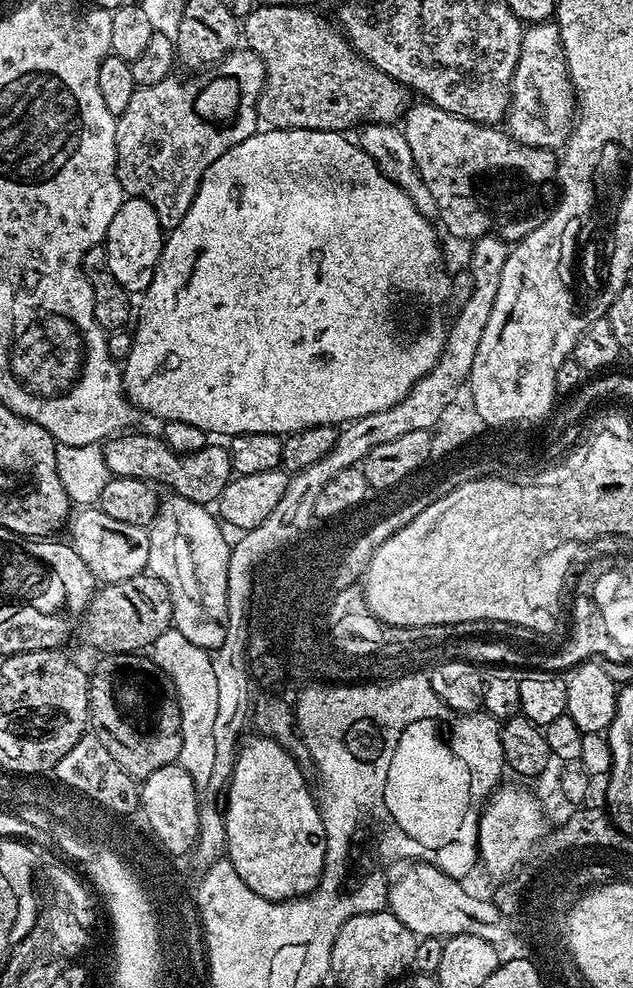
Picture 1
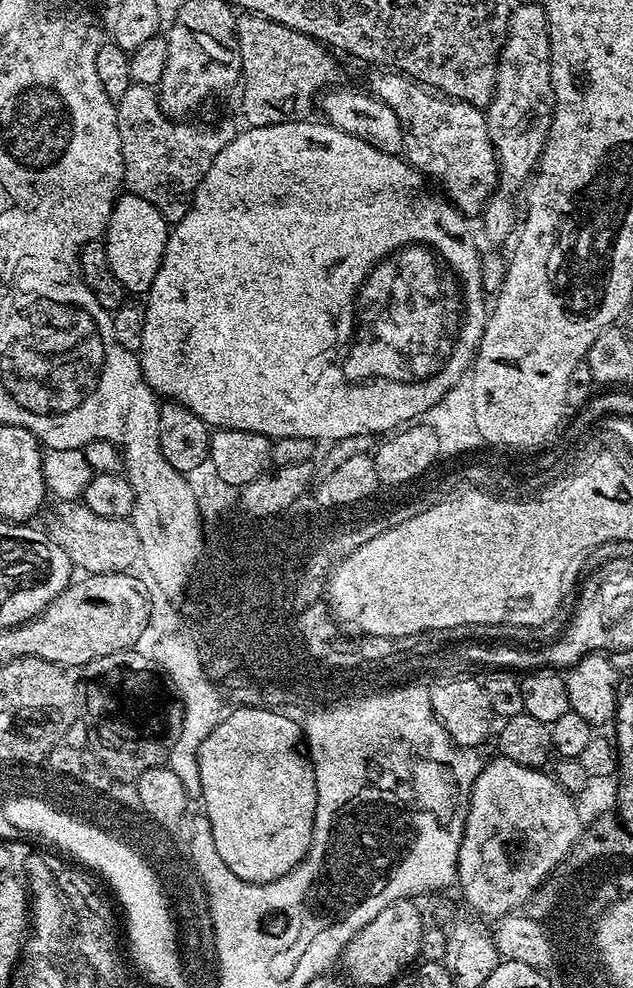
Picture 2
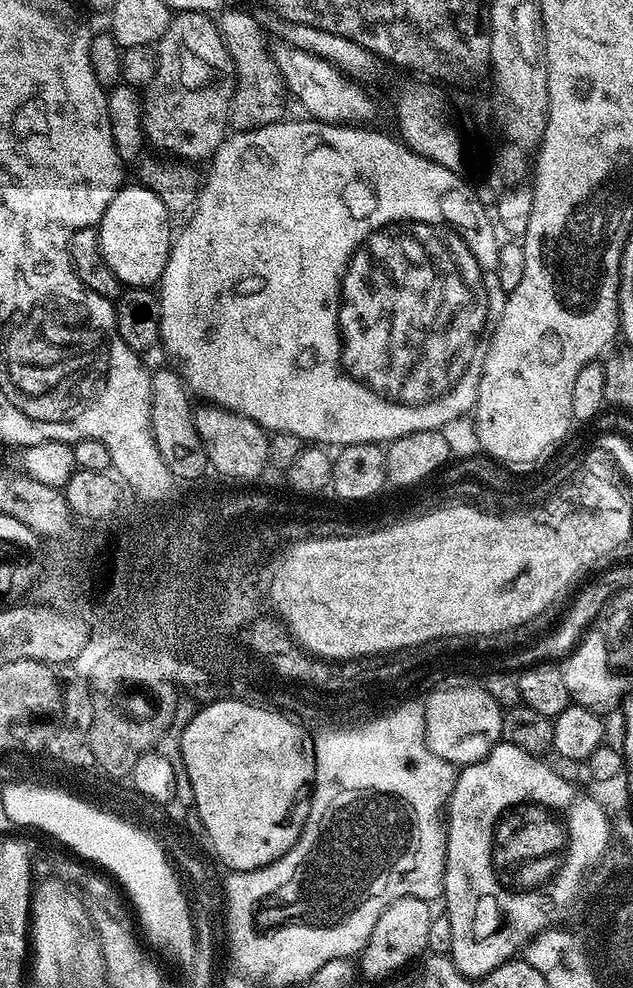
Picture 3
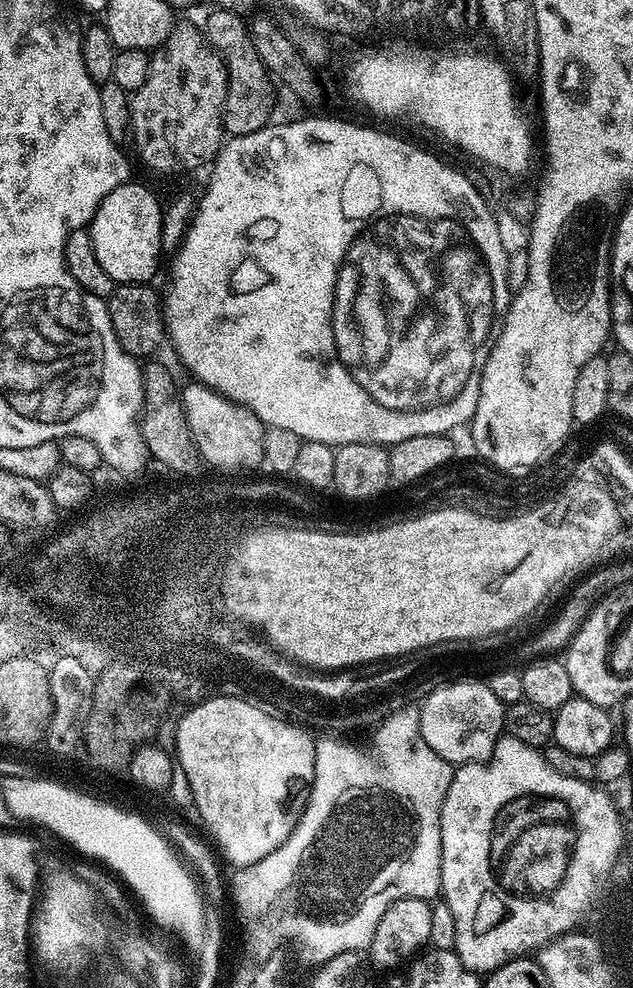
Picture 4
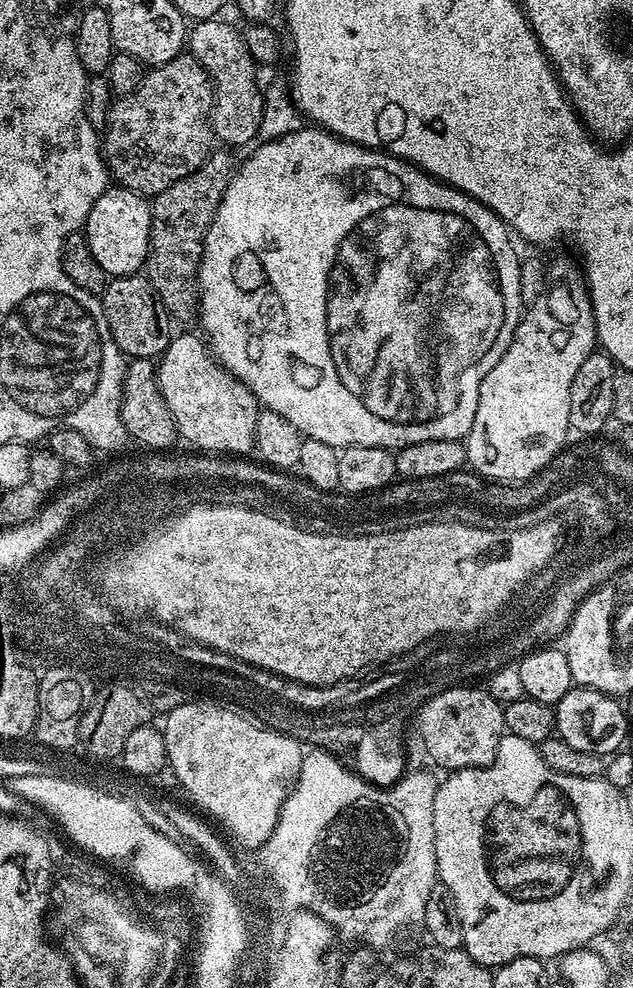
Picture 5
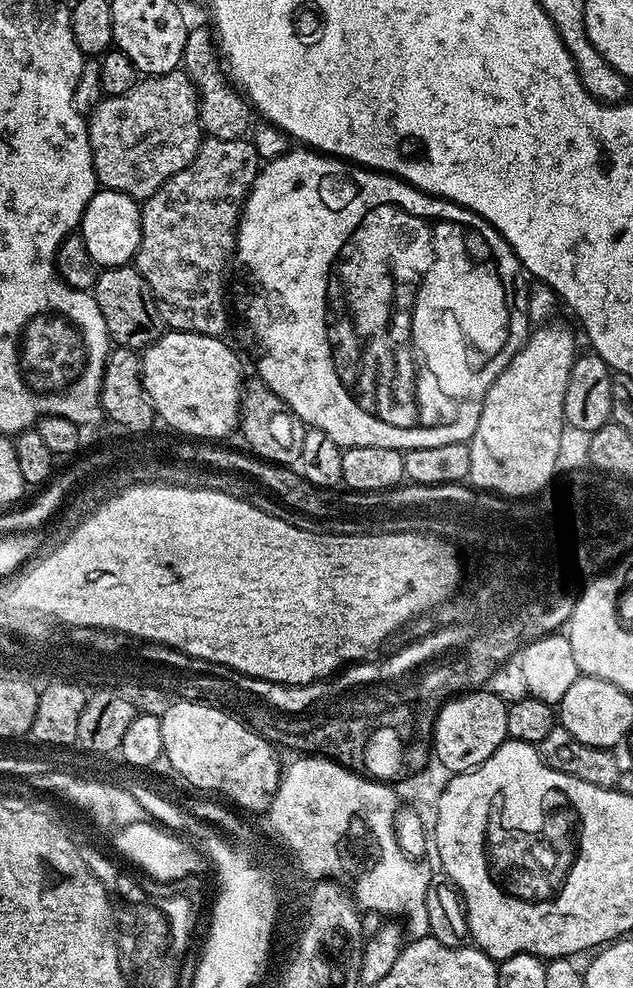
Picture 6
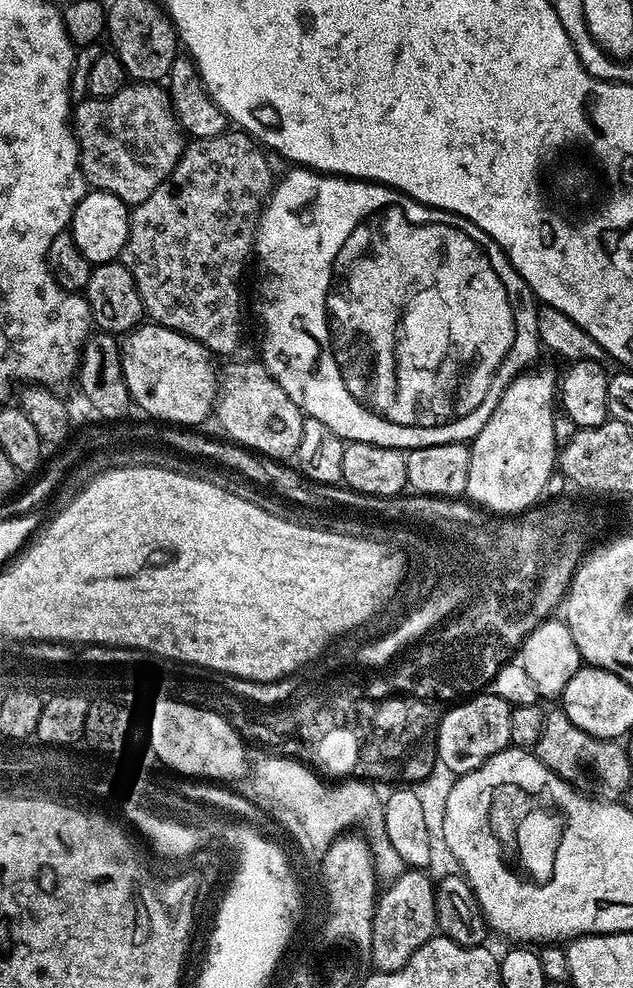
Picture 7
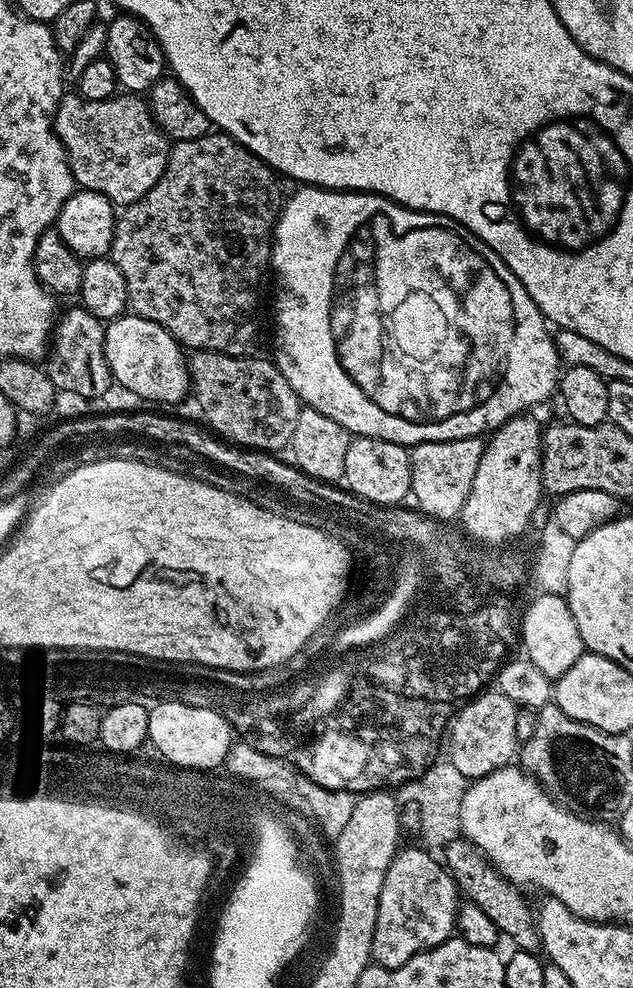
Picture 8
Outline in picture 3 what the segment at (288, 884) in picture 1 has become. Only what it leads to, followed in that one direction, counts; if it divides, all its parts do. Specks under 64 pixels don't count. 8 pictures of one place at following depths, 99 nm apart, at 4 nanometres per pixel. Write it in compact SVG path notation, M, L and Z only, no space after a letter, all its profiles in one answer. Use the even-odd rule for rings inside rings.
M216 698L211 702L205 703L206 706L201 710L200 713L197 714L196 717L193 718L192 721L189 722L188 725L184 728L184 733L180 736L180 760L179 763L182 765L182 769L186 774L189 775L190 784L193 786L194 790L194 812L197 812L200 815L200 823L199 827L202 829L207 843L210 845L211 851L216 851L216 856L221 860L222 863L225 864L225 869L234 871L234 872L249 872L250 870L254 870L255 868L261 868L262 866L266 866L267 864L272 864L278 858L282 858L293 846L296 844L296 839L302 834L302 830L304 829L304 823L306 822L306 818L308 817L308 805L310 803L310 797L312 795L312 790L316 782L316 742L313 736L313 733L308 733L309 729L305 727L305 725L297 722L293 719L292 716L282 713L280 711L273 711L271 708L259 708L258 706L252 706L248 704L246 701L235 700L235 699L221 699Z

